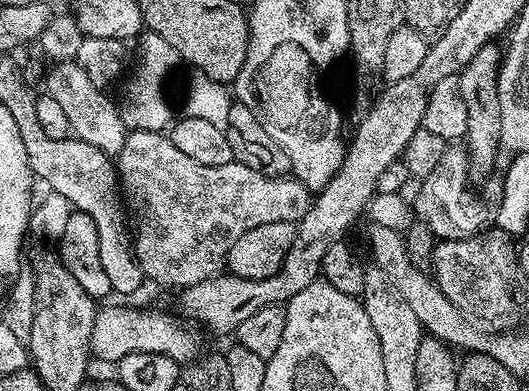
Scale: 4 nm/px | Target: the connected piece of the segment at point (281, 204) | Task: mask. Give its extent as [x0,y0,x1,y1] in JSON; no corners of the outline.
[117,130,313,291]

